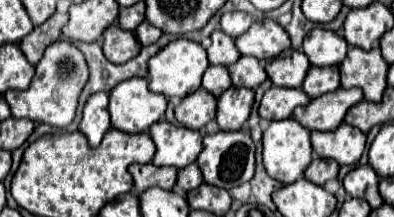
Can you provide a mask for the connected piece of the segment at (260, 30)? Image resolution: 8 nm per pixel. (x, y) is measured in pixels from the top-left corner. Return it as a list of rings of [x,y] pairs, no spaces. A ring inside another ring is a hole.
[[[271,18],[253,22],[251,28],[235,38],[237,50],[243,56],[255,56],[259,60],[271,60],[291,46],[287,32]]]

